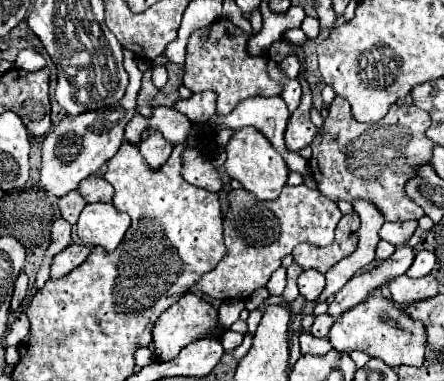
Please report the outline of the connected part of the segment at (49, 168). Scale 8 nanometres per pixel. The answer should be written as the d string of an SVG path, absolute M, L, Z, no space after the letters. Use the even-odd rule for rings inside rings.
M124 49L124 69L134 71L134 75L130 75L128 89L118 103L114 103L106 109L98 109L98 111L86 111L80 115L66 115L46 135L46 139L42 141L40 183L48 193L62 197L68 191L78 189L78 183L82 179L96 173L106 161L110 161L116 155L116 151L124 139L124 127L132 119L132 115L136 113L136 95L140 91L140 81L142 81L142 71L138 69L136 63L138 63L138 57L130 49Z

